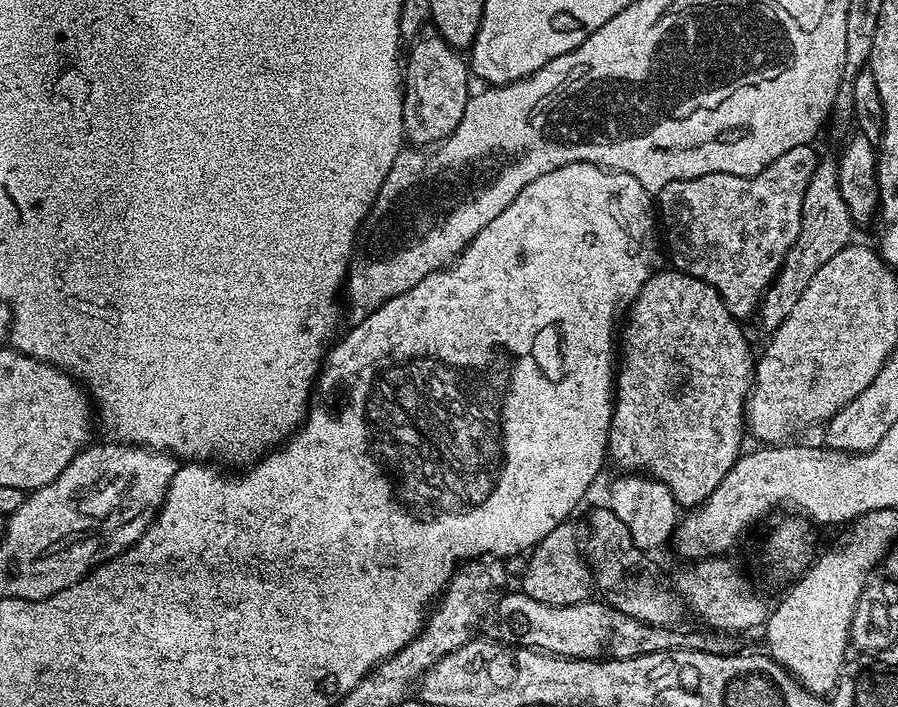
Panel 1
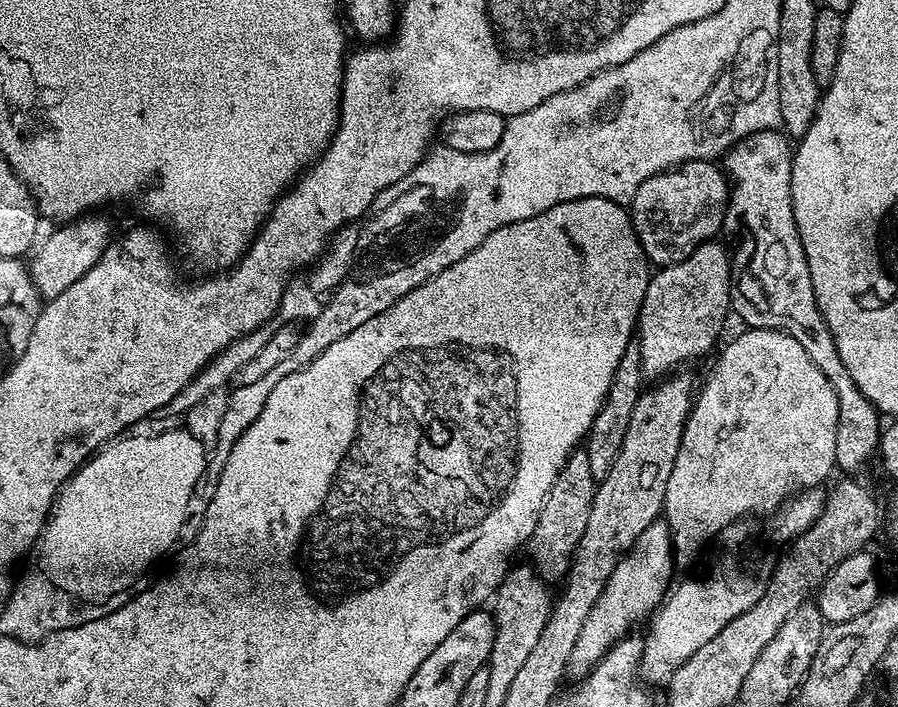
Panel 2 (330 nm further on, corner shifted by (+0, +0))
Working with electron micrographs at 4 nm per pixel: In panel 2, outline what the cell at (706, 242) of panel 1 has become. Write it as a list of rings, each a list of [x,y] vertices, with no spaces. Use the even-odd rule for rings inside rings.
[[[687,160],[685,164],[677,164],[675,168],[659,172],[654,178],[646,178],[630,201],[630,215],[649,265],[657,269],[669,268],[690,258],[698,246],[715,241],[724,224],[724,207],[729,207],[729,204],[729,177],[710,160]]]

